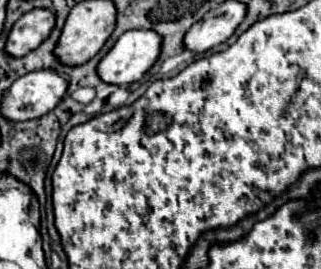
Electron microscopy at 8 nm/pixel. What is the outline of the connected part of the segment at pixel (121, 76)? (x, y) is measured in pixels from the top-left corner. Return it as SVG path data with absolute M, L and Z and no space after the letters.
M128 30L100 60L98 74L108 84L126 86L144 76L160 56L160 34L152 30Z

